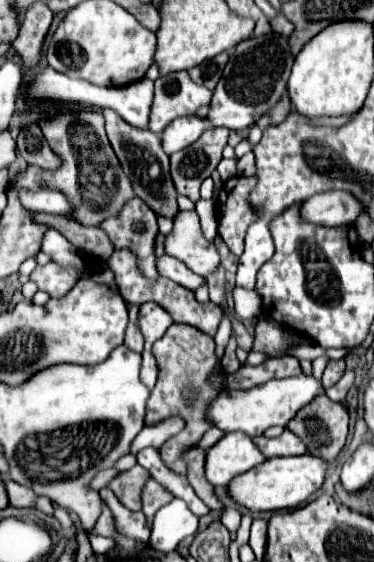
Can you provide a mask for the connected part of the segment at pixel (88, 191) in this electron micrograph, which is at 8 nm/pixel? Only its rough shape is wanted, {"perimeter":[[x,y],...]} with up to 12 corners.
{"perimeter":[[98,111],[62,113],[42,133],[58,173],[28,165],[16,185],[62,191],[82,225],[134,197]]}

